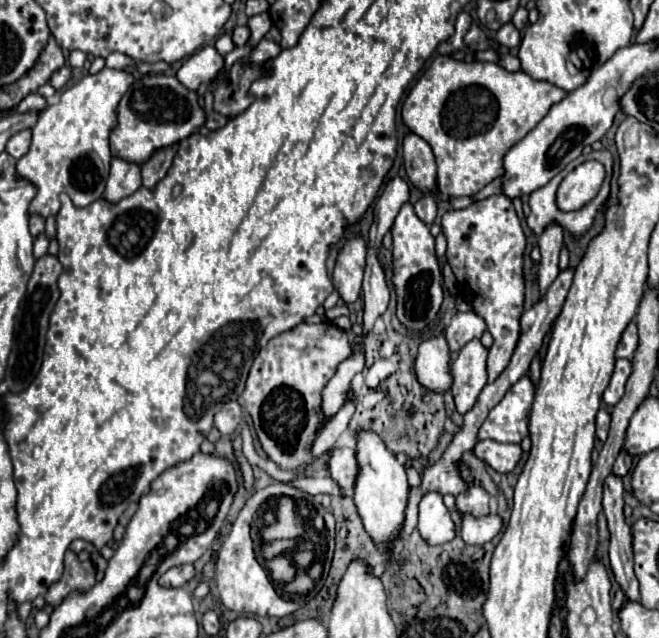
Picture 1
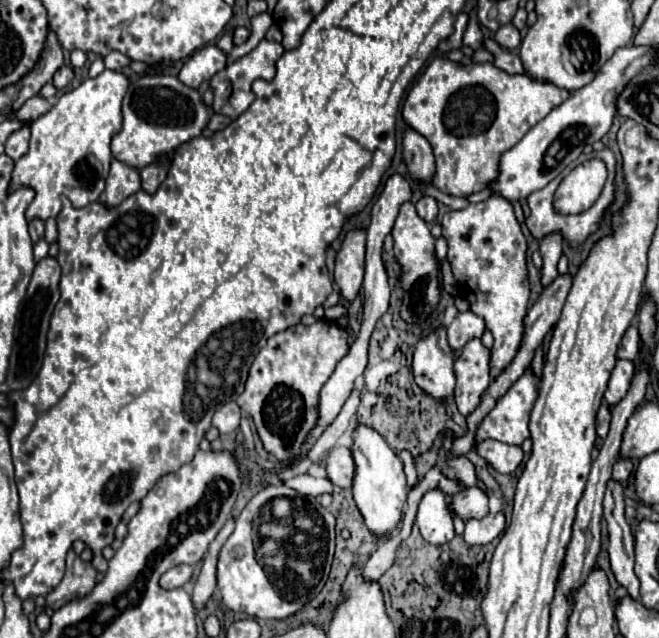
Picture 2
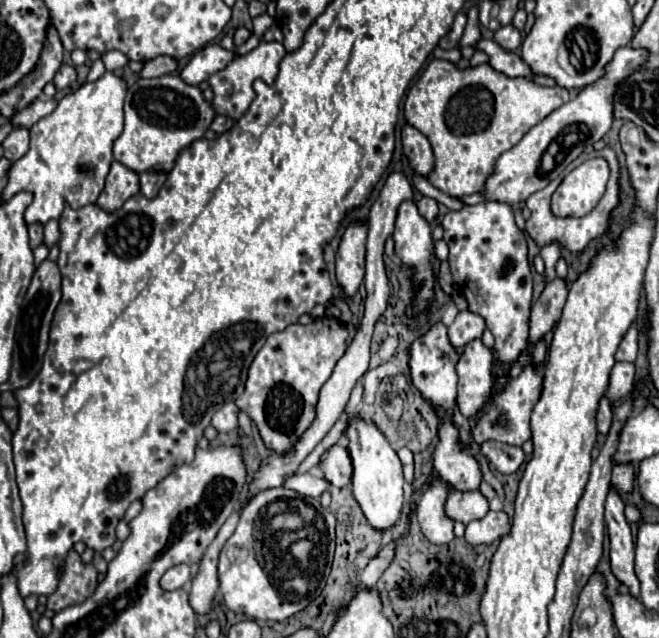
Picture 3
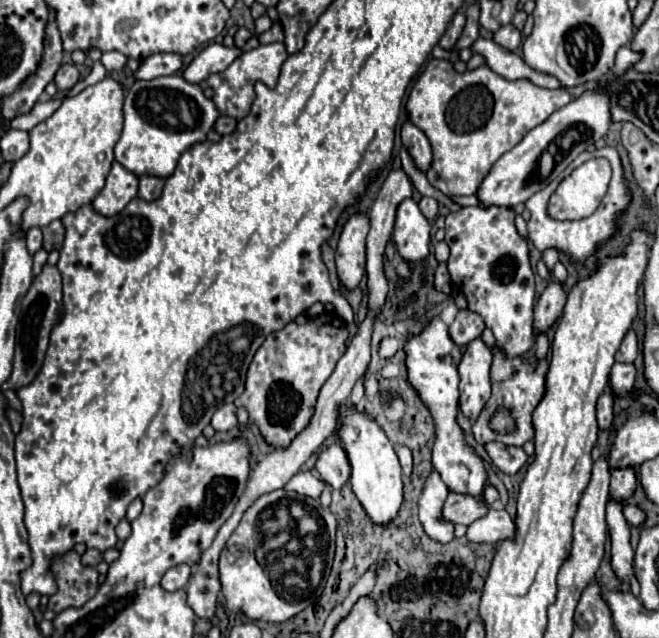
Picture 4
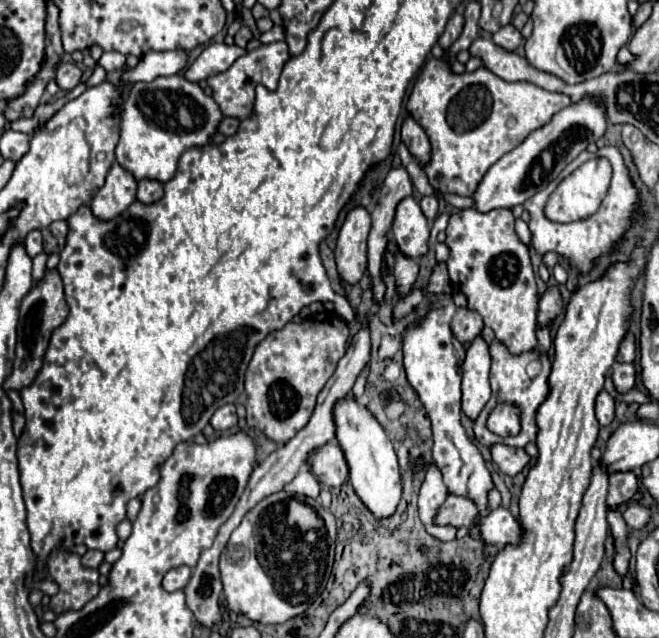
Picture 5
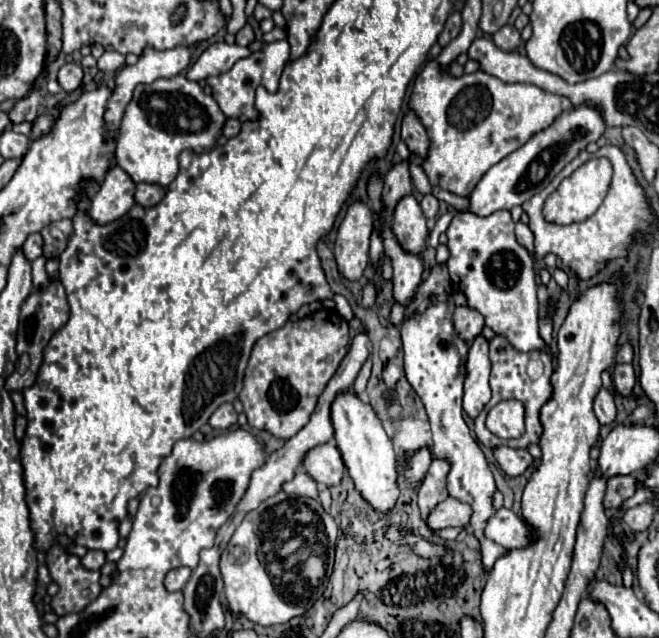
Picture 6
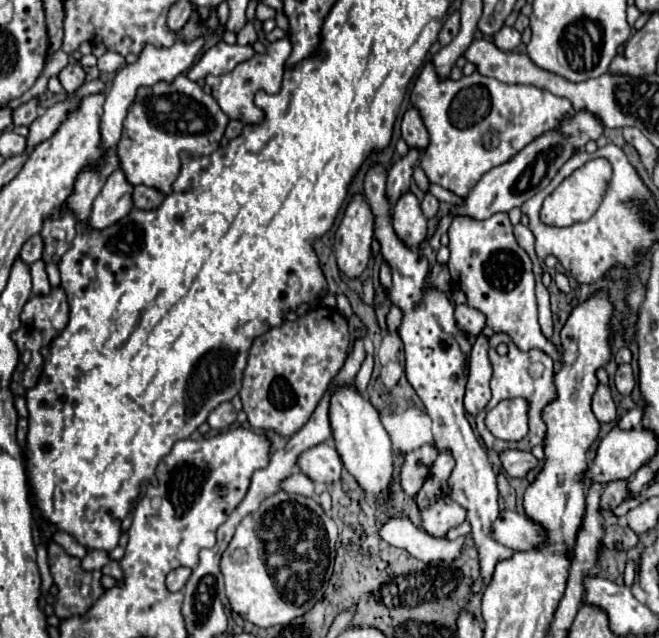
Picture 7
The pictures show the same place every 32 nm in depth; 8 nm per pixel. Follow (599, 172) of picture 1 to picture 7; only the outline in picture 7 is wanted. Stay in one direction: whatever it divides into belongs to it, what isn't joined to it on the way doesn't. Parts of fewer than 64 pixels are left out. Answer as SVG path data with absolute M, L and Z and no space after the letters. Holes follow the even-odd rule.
M608 160L584 164L580 170L572 172L560 184L560 188L554 190L554 194L550 194L544 200L544 208L540 212L540 220L546 226L556 226L556 228L566 228L566 226L572 226L572 224L588 220L592 216L592 212L596 212L596 208L600 206L600 200L604 196L604 188L606 188L610 176L612 176L612 168L610 168Z

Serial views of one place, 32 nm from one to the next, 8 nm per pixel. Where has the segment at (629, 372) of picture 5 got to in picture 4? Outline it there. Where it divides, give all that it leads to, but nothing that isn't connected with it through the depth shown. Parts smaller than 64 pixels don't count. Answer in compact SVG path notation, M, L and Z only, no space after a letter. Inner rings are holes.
M616 362L612 366L612 372L610 372L610 382L612 382L614 394L626 396L634 388L634 376L636 376L634 364L620 364L620 362Z

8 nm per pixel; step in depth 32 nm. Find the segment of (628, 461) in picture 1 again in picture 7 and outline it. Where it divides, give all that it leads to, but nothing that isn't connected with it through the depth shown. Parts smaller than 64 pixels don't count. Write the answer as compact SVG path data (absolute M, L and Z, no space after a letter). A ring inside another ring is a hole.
M616 480L612 484L606 484L600 494L600 510L612 512L616 506L620 506L624 502L624 492L628 492L626 484L628 484L626 480Z

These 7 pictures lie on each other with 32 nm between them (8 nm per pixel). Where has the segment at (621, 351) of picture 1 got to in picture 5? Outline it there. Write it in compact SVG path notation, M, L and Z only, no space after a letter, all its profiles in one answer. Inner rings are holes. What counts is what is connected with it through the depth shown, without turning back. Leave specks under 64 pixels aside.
M628 336L622 344L620 344L620 350L618 350L618 356L616 360L618 362L632 362L636 356L636 346L634 346L634 338Z

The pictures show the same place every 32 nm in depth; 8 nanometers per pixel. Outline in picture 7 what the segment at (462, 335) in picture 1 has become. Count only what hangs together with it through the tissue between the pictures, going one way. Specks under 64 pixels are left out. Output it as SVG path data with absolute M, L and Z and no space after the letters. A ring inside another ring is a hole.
M460 304L456 306L456 322L470 338L476 338L486 326L486 316L480 310L470 308L468 304Z

